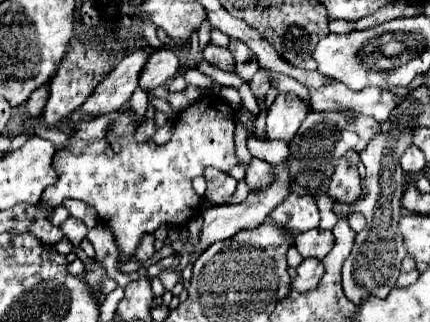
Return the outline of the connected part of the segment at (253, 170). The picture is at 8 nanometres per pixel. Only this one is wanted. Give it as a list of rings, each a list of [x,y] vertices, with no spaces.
[[[252,159],[250,167],[246,171],[246,183],[248,183],[250,191],[270,185],[272,183],[272,167],[262,159]]]

